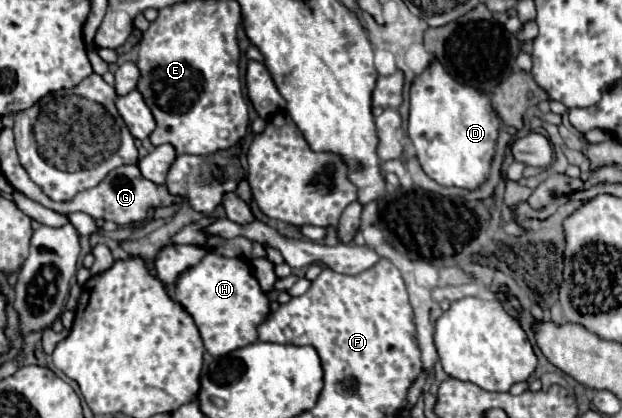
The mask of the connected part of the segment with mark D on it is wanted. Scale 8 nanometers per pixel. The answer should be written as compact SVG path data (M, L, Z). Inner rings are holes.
M438 60L414 78L410 88L410 118L408 118L408 136L416 148L416 158L422 170L442 186L458 186L466 190L476 190L482 186L490 174L490 164L496 154L500 120L490 104L490 96L478 88L458 84Z

